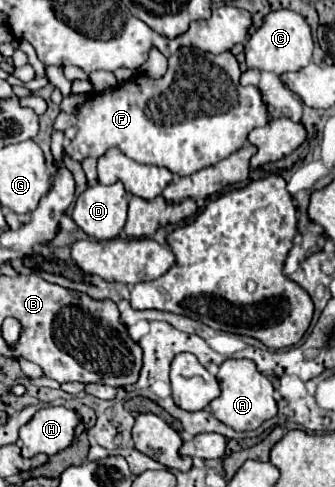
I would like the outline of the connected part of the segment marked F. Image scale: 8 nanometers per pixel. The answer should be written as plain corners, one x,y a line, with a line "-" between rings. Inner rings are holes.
180,47
174,55
170,55
170,59
168,59
168,71
166,71
164,77
160,77
160,79
150,79
148,75
138,73
138,75
132,77
128,83
122,83
122,85
118,85
118,87
114,87
114,89
108,89
108,91
104,91
104,93
94,93
94,95
90,95
90,99
80,107
80,111
78,111
76,117
78,117
78,123
76,123
78,135
76,135
76,137
66,145
66,149
64,149
66,155
70,155
72,159
76,159
76,161
82,161
84,157
96,157
96,159
98,159
98,157
104,155
110,147
118,147
118,149
122,149
124,155
128,155
130,159
134,159
134,161
138,161
138,163
160,165
160,167
166,167
166,169
170,169
172,173
184,177
184,175
192,175
192,173
196,173
196,171
200,171
200,169
204,169
204,167
210,167
210,165
214,165
214,163
226,159
226,157
232,155
234,151
238,151
238,149
246,143
246,137
248,137
248,133
250,133
252,129
266,125
266,105
264,105
262,95
260,95
260,91
258,91
256,87
252,87
252,85
246,85
246,87
240,85
240,67
238,67
236,57
234,57
230,51
224,51
224,53
214,55
214,53
200,51
200,49
196,49
196,47

